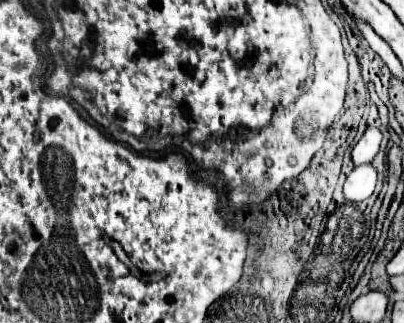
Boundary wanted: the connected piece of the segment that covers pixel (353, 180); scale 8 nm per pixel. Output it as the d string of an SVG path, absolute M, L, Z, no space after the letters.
M371 164L357 166L347 176L345 186L343 186L343 194L345 194L345 198L349 202L367 200L375 190L375 182L377 182L377 172L375 172L375 168Z

